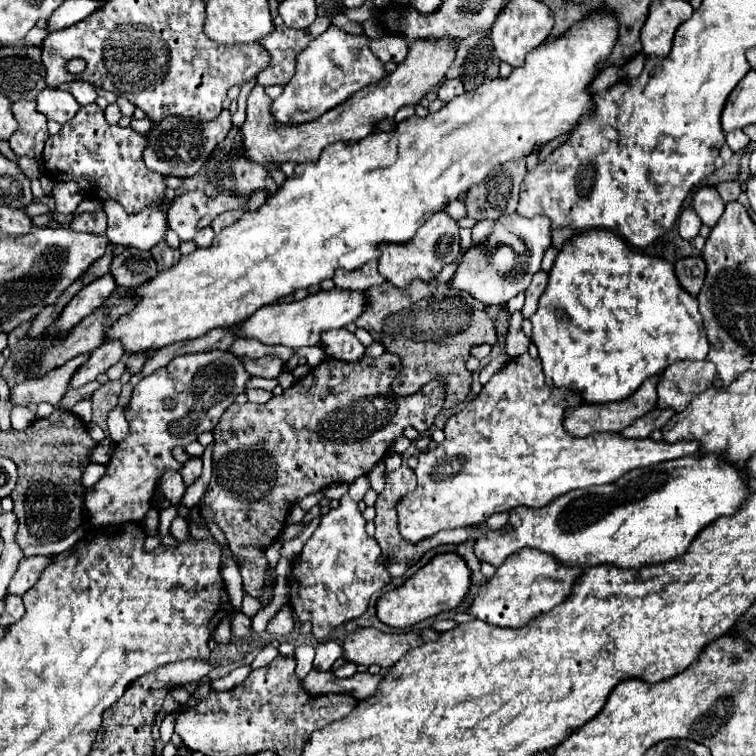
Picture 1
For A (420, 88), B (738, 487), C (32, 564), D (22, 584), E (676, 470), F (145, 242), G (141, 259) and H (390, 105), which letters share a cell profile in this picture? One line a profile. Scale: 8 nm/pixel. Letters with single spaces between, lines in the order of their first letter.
A H
B E
C D
F
G

